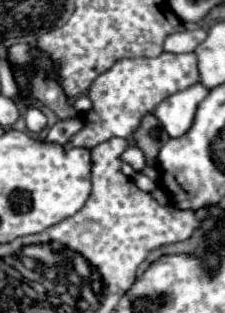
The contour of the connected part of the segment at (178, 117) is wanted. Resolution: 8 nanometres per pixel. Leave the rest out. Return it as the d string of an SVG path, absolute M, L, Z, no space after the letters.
M194 84L186 90L180 90L168 96L156 106L154 116L162 122L168 136L172 138L182 136L192 126L196 108L206 98L206 94L208 94L208 88L204 88L202 84Z

